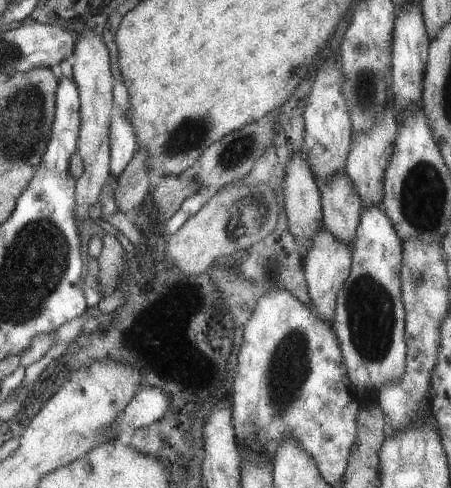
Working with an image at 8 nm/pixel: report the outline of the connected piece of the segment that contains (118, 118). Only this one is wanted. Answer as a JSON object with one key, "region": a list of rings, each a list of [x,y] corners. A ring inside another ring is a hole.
{"region":[[[125,113],[111,114],[109,132],[109,170],[112,179],[119,176],[137,147],[134,128],[129,124]]]}

